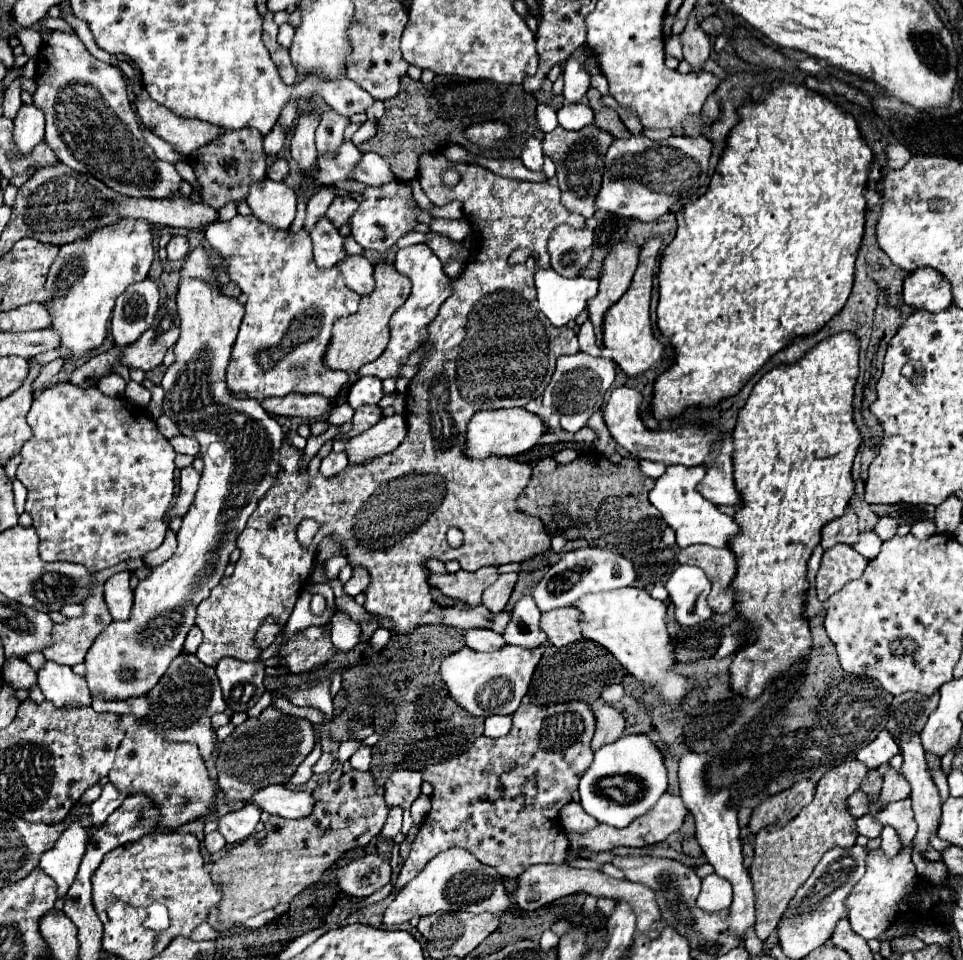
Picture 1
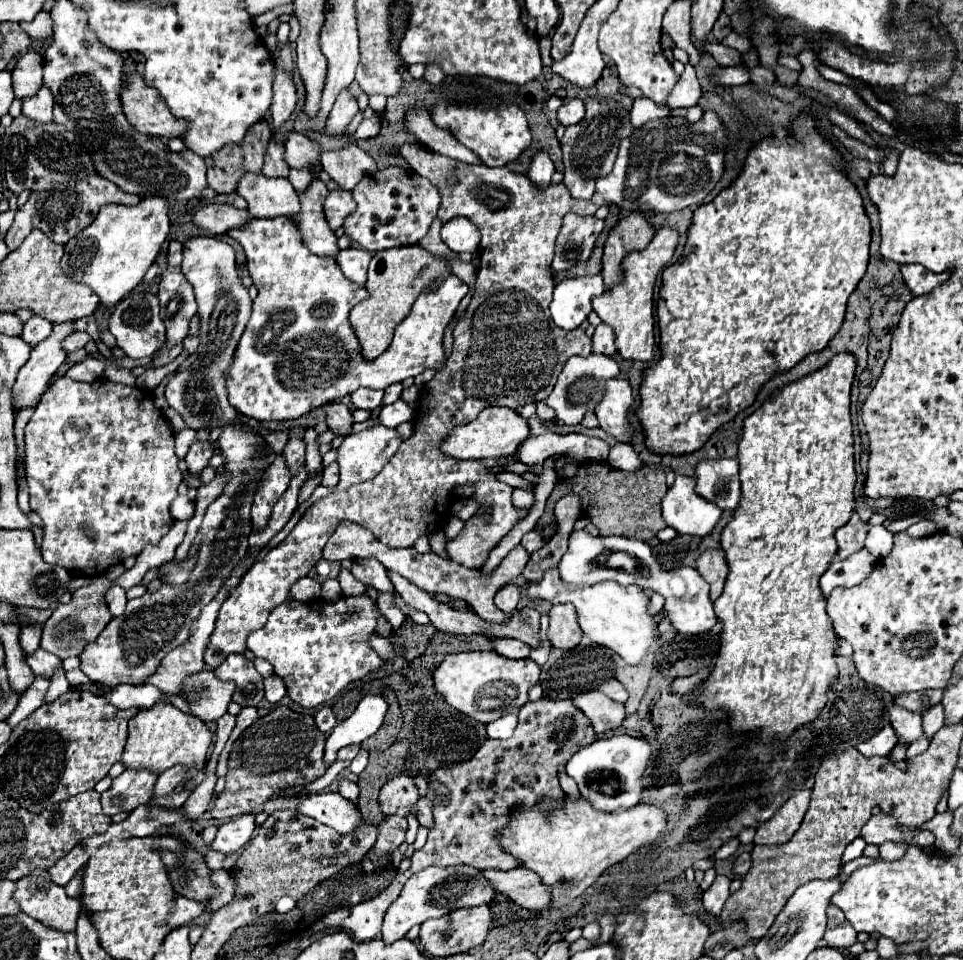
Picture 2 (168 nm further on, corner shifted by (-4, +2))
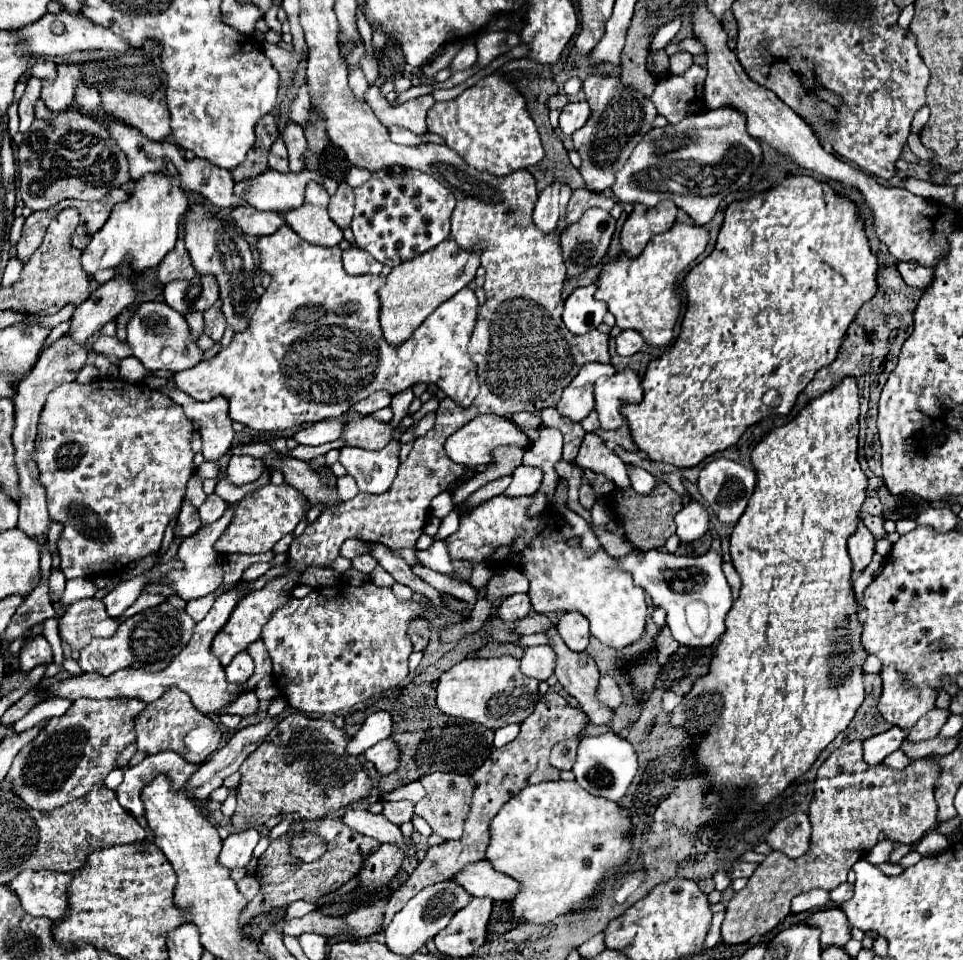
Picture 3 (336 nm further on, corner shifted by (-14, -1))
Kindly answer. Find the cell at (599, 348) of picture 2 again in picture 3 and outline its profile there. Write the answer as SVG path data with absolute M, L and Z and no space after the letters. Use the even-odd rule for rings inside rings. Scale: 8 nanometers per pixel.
M622 331L616 337L616 351L618 355L634 355L644 345L644 339L636 331Z

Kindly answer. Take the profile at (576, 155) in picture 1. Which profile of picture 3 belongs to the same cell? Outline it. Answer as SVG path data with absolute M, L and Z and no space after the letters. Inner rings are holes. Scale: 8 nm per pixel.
M590 73L582 85L586 93L586 101L590 105L590 119L582 129L578 129L574 137L574 149L582 157L580 175L584 177L584 185L588 191L602 193L612 187L614 175L628 161L630 153L642 141L642 137L652 129L652 121L658 115L652 101L642 93L624 87L616 77L606 77L600 73Z

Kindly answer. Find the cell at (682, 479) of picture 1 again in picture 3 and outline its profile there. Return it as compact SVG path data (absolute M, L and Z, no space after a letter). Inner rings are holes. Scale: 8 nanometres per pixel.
M692 499L688 505L684 505L676 513L674 523L676 523L676 535L680 537L680 541L688 543L688 541L694 541L694 539L702 537L708 531L710 515L700 501Z

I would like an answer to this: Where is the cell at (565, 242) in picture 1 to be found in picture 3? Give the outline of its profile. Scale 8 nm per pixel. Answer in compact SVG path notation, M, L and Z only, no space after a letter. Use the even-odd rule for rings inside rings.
M594 207L562 233L562 253L568 277L578 275L604 259L614 229L616 221L612 215Z

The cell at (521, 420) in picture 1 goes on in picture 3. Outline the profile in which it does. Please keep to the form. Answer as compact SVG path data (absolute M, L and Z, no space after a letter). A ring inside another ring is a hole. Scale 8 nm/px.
M482 415L472 419L470 423L466 423L462 429L458 429L456 433L452 433L446 439L446 453L454 463L462 463L466 467L472 465L488 465L490 461L494 461L492 451L500 445L528 445L528 437L524 431L520 431L514 421L506 419L506 417L492 417L492 415Z

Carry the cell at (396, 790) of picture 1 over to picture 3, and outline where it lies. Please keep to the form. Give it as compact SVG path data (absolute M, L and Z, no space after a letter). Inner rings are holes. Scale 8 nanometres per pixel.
M386 801L382 815L396 825L406 823L414 817L414 803L410 803L410 801Z

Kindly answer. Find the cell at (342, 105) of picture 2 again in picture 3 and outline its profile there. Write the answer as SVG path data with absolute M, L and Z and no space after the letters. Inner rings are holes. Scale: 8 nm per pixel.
M350 69L348 71L348 79L350 79L350 89L352 89L354 97L364 99L364 95L368 91L368 81L366 81L362 69Z

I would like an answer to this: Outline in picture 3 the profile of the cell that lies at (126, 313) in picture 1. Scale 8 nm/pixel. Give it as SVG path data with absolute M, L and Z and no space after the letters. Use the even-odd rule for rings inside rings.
M156 301L142 303L130 317L126 329L128 329L128 343L132 347L132 355L140 359L144 367L148 367L146 371L170 369L178 373L200 363L202 351L196 347L194 341L190 341L186 319L166 303L156 303Z

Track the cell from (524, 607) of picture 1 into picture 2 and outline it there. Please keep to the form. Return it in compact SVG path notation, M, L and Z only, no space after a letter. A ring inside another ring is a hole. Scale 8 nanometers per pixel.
M542 614L542 630L540 630L542 646L540 646L540 648L536 648L536 650L532 650L532 654L530 654L530 658L532 658L540 668L546 664L548 654L550 654L550 642L548 642L548 638L546 638L546 628L548 628L548 616L546 616L546 614Z

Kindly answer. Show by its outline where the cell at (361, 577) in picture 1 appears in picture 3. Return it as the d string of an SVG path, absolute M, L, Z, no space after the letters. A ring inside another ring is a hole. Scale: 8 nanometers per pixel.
M360 555L360 557L356 557L356 559L352 561L352 567L358 569L360 573L366 573L366 575L372 573L372 569L374 569L376 565L378 565L378 563L374 561L372 555Z

